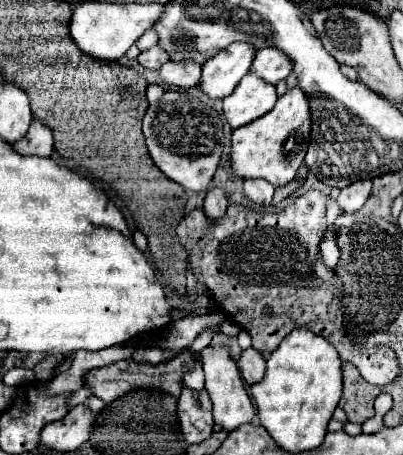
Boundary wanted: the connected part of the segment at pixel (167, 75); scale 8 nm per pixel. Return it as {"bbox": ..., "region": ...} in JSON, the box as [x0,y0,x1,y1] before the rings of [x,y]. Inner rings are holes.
{"bbox":[157,59,201,89],"region":[[[189,59],[181,61],[181,63],[167,61],[165,65],[161,65],[157,69],[157,75],[159,75],[157,83],[169,85],[169,87],[191,89],[193,85],[197,85],[197,77],[201,77],[201,67]]]}

